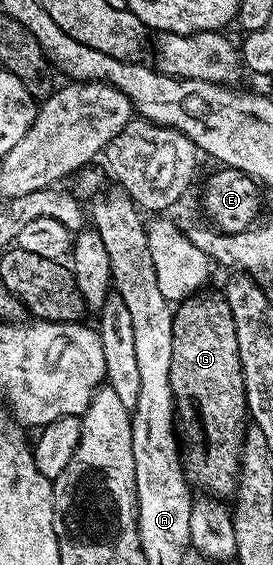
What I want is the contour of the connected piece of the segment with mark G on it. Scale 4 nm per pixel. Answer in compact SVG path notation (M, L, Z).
M195 295L184 299L172 312L169 379L175 397L177 438L188 480L208 496L231 497L239 478L239 455L243 451L243 433L249 419L236 323L225 299L198 299Z

